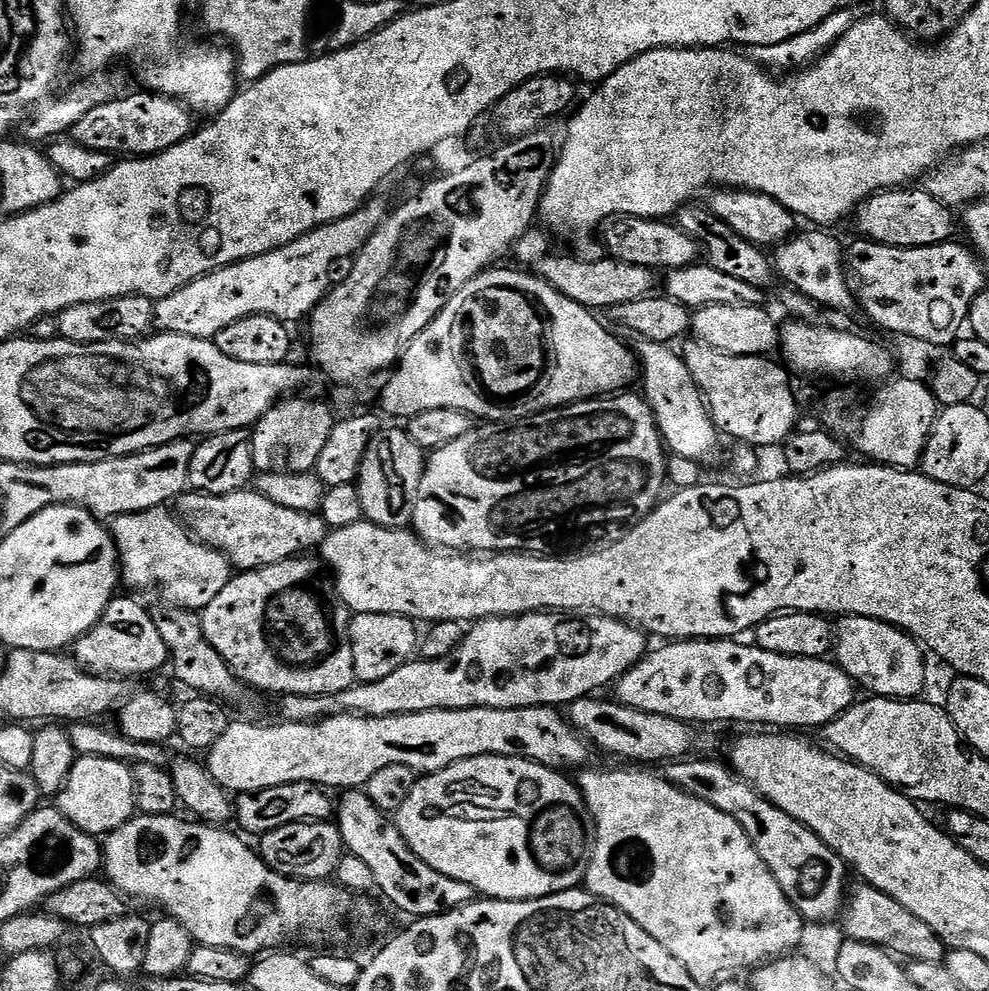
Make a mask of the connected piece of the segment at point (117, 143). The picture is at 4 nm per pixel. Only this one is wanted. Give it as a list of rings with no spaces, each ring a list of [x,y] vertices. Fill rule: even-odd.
[[[139,91],[125,100],[113,98],[94,106],[94,110],[90,110],[79,122],[74,122],[70,139],[90,150],[109,154],[121,152],[119,155],[124,158],[143,158],[170,150],[192,135],[194,113],[187,104],[169,96],[159,96],[157,92]]]

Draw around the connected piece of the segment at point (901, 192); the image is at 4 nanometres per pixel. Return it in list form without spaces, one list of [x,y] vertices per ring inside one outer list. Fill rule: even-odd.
[[[905,186],[889,188],[871,196],[859,209],[861,237],[877,244],[895,248],[921,248],[949,243],[958,228],[958,220],[952,217],[953,209],[934,198],[923,187]]]

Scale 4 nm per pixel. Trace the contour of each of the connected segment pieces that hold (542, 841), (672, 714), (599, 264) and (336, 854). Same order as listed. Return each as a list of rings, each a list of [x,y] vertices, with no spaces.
[[[475,756],[462,762],[454,762],[437,772],[421,775],[416,781],[410,798],[394,813],[394,823],[399,828],[402,838],[426,862],[434,866],[438,874],[446,874],[458,882],[466,882],[481,897],[489,900],[537,900],[550,894],[565,892],[571,888],[581,887],[592,861],[592,852],[596,848],[596,820],[584,800],[584,794],[575,783],[567,780],[565,773],[535,764],[533,760],[521,760],[519,756]]]
[[[729,638],[726,640],[678,640],[675,642],[664,642],[660,649],[649,651],[648,655],[644,657],[643,660],[640,660],[634,667],[627,672],[626,675],[620,677],[619,680],[616,681],[614,685],[614,693],[615,699],[619,701],[621,704],[629,704],[632,708],[637,708],[638,710],[642,710],[643,712],[649,712],[650,714],[662,714],[663,716],[669,716],[670,718],[674,718],[675,720],[683,720],[685,722],[695,722],[701,726],[713,726],[712,724],[724,724],[727,720],[737,720],[740,724],[756,724],[752,726],[771,726],[776,730],[808,730],[804,728],[816,728],[816,730],[823,729],[825,724],[828,724],[834,718],[838,718],[841,714],[843,714],[847,708],[851,708],[853,704],[857,703],[858,695],[856,696],[856,691],[858,691],[857,685],[854,683],[852,679],[848,677],[848,675],[840,669],[839,664],[833,662],[828,658],[821,658],[819,660],[815,660],[814,658],[798,658],[797,656],[783,656],[782,654],[774,654],[773,652],[767,652],[766,650],[762,650],[759,646],[753,646],[751,643],[748,644],[740,644],[744,642],[737,642],[735,639]]]
[[[555,254],[543,256],[541,260],[536,261],[534,272],[554,290],[578,302],[584,308],[609,310],[647,297],[653,291],[651,290],[653,269],[627,264],[615,258],[586,260],[573,256],[555,256]]]
[[[303,820],[290,826],[278,826],[278,830],[270,830],[266,835],[259,837],[258,844],[260,844],[260,848],[258,847],[260,859],[273,872],[305,882],[310,880],[327,881],[340,865],[340,859],[346,854],[344,839],[339,827],[335,823],[322,820]]]

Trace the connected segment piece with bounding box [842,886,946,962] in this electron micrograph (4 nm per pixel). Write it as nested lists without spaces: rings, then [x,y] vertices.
[[[860,886],[853,896],[851,893],[843,920],[849,940],[864,940],[867,944],[877,944],[897,957],[908,956],[909,961],[941,962],[945,959],[946,945],[929,924],[910,914],[910,910],[906,910],[906,906],[902,906],[894,898],[871,886]]]

